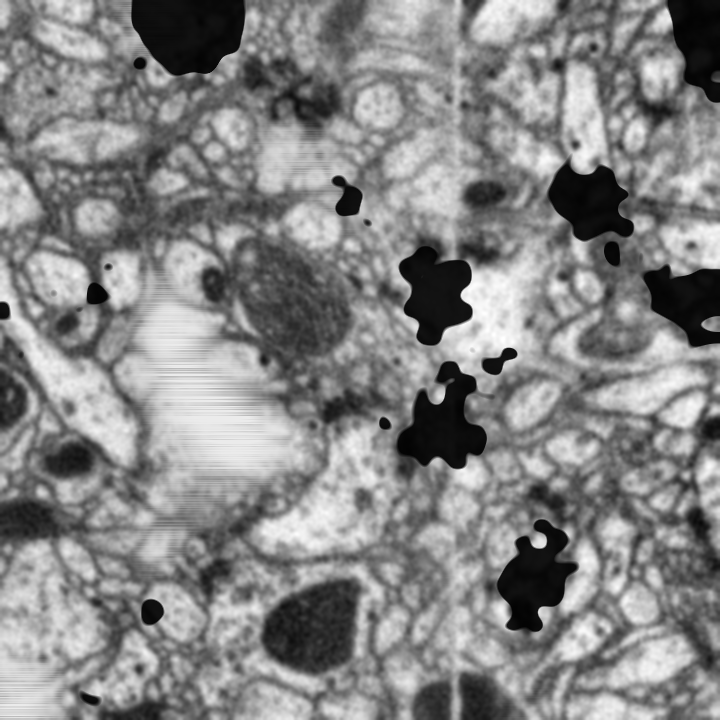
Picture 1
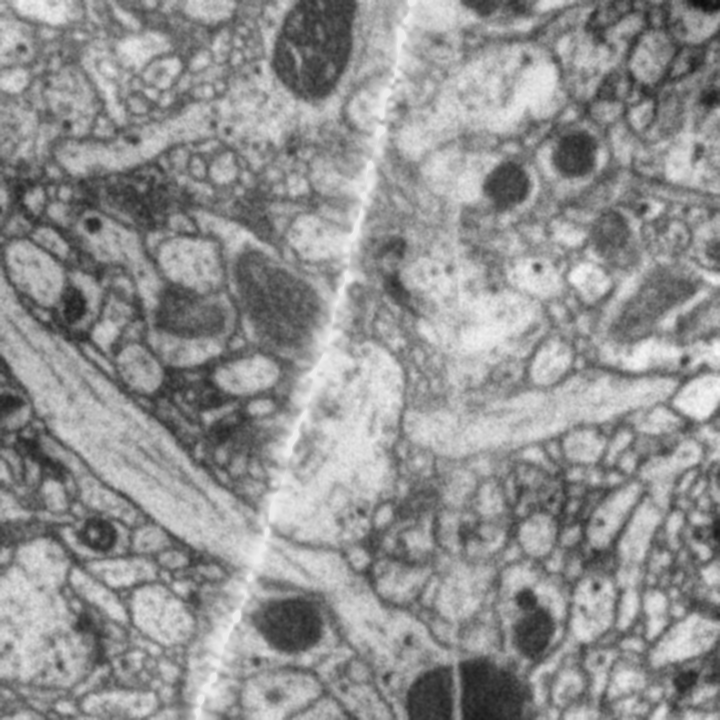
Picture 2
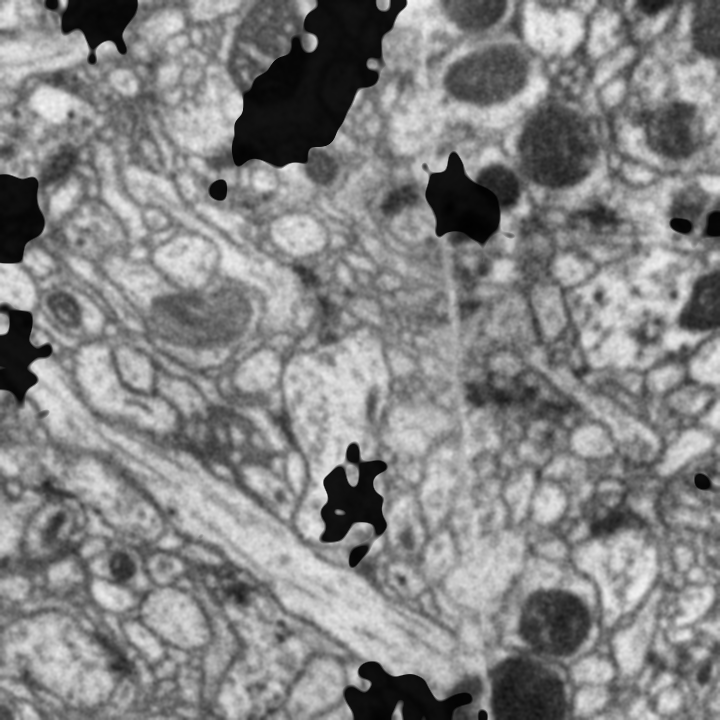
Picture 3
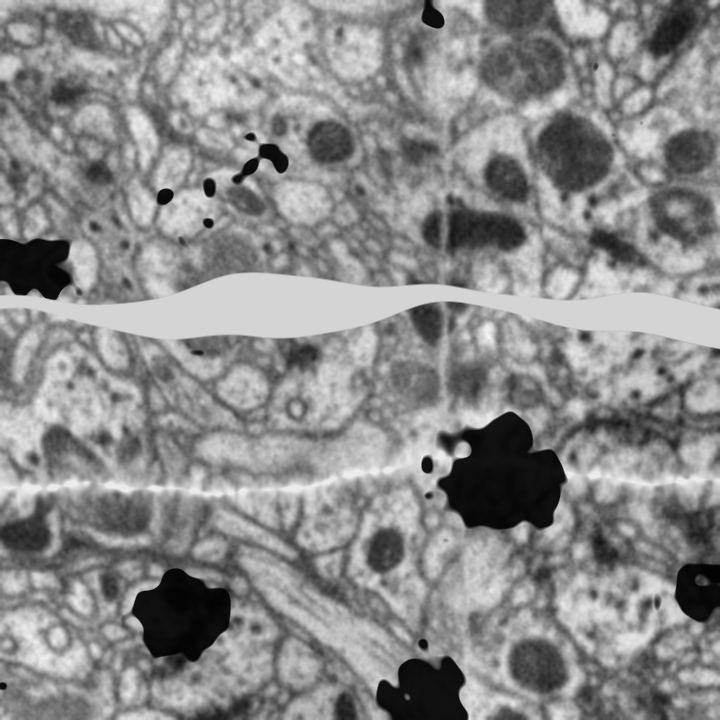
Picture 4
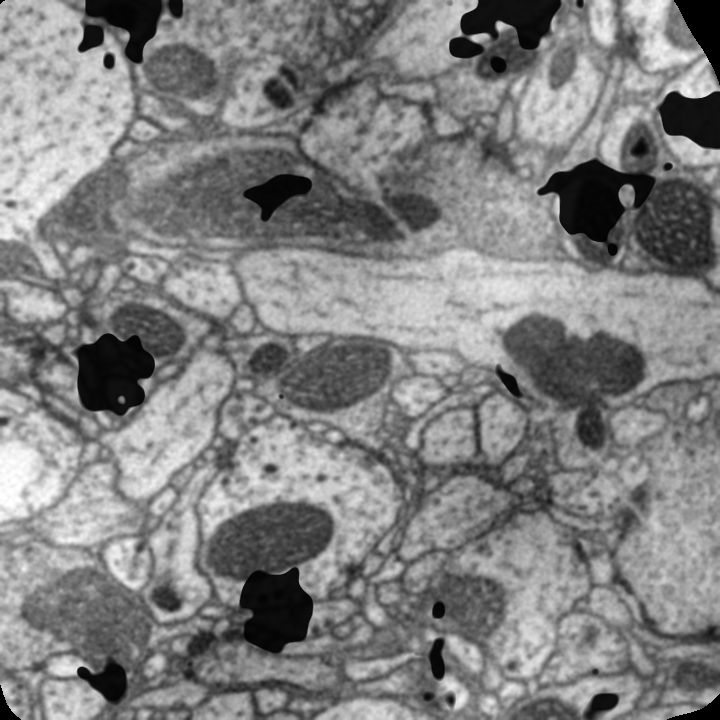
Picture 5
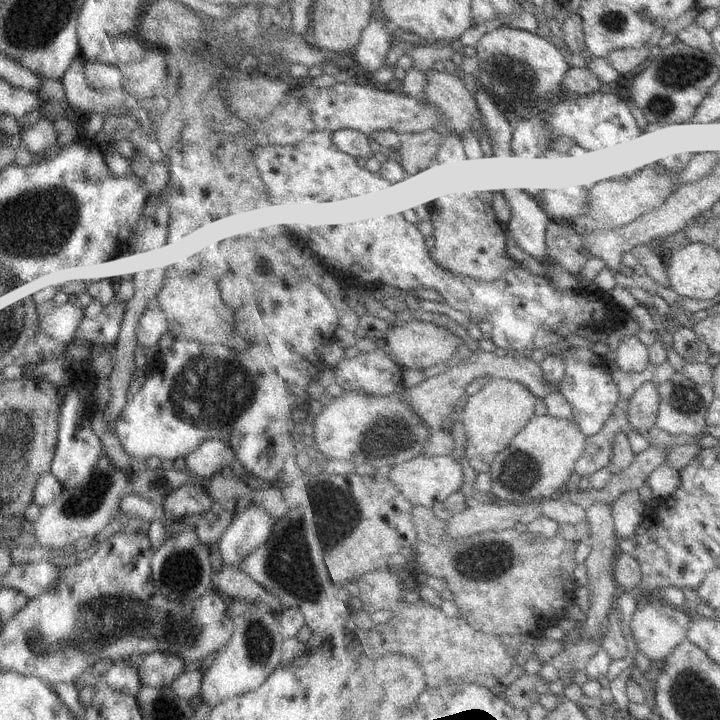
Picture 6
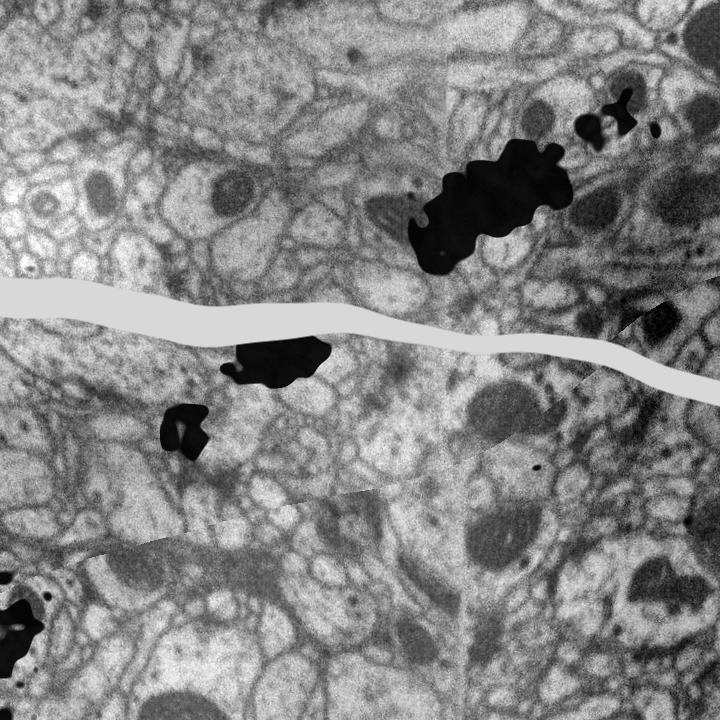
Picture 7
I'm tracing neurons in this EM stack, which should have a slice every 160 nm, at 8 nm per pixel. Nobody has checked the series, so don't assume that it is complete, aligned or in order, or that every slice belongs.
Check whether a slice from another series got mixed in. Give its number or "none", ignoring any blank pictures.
5

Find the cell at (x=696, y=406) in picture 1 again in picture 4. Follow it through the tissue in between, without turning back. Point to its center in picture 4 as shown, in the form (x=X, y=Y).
(x=705, y=398)

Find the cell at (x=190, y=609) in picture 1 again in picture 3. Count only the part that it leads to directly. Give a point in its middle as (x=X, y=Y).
(x=176, y=617)

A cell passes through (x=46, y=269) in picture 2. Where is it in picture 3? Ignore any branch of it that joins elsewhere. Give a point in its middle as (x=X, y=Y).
(x=6, y=286)

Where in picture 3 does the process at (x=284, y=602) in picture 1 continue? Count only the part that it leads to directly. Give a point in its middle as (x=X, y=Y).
(x=274, y=649)

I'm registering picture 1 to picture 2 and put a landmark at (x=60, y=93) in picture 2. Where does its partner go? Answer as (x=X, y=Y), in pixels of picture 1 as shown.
(x=63, y=84)

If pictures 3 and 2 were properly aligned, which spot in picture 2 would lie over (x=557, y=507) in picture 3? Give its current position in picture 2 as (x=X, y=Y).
(x=544, y=517)

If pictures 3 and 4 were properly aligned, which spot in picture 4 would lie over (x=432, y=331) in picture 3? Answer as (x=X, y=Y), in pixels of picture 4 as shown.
(x=425, y=345)

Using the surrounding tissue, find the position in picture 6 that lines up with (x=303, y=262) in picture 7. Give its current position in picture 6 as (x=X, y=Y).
(x=428, y=438)

